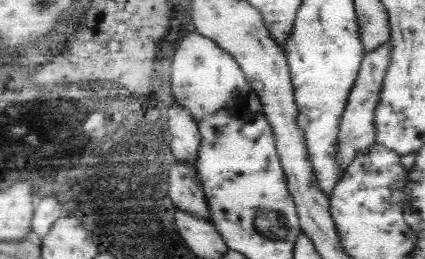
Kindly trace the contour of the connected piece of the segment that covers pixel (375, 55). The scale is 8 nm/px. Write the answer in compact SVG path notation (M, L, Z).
M391 40L381 44L375 48L373 52L364 54L364 60L360 71L358 72L355 85L351 88L349 99L347 100L343 115L341 115L339 137L337 145L337 167L343 172L351 163L353 159L367 147L376 143L375 133L375 108L381 95L381 85L386 75L386 72L391 66L391 51L393 51L393 44Z

